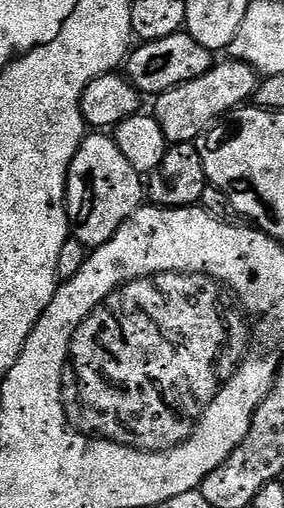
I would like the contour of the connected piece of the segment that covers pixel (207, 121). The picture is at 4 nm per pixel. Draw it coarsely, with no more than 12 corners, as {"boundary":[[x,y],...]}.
{"boundary":[[215,63],[151,109],[173,145],[193,143],[254,96],[259,74]]}

